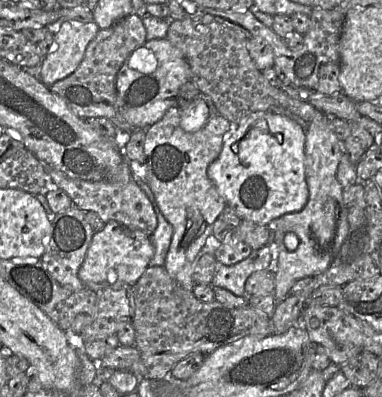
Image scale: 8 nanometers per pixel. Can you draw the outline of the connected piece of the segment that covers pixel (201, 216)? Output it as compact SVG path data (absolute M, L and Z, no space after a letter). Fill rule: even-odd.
M170 107L160 120L146 128L144 153L148 183L159 209L173 228L164 268L184 289L192 291L195 263L207 244L214 240L213 224L226 206L224 198L209 179L207 170L219 156L232 123L217 114L199 130L187 132L180 126L180 110Z

